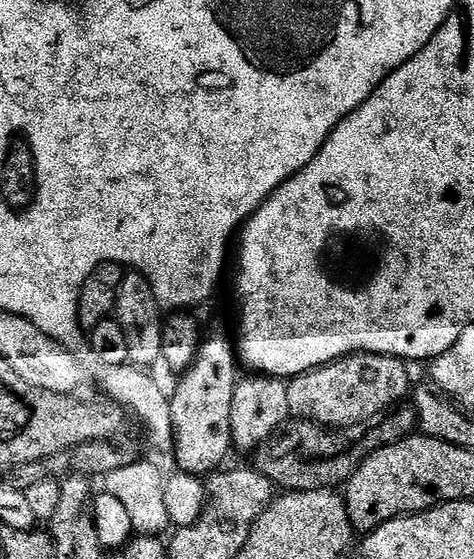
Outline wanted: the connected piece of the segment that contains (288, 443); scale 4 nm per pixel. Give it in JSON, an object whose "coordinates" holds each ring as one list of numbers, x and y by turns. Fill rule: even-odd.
{"coordinates":[[411,404,393,406,387,414,373,421,363,432,356,433,348,428,333,430,320,426,316,422,296,420,283,432,277,434,272,441,265,442,259,450,255,451,254,466,272,481,273,487,284,492,312,489,331,490,343,487,349,476,364,463,365,458,378,452,378,448,398,444,403,438,413,437,417,430,416,407]]}

